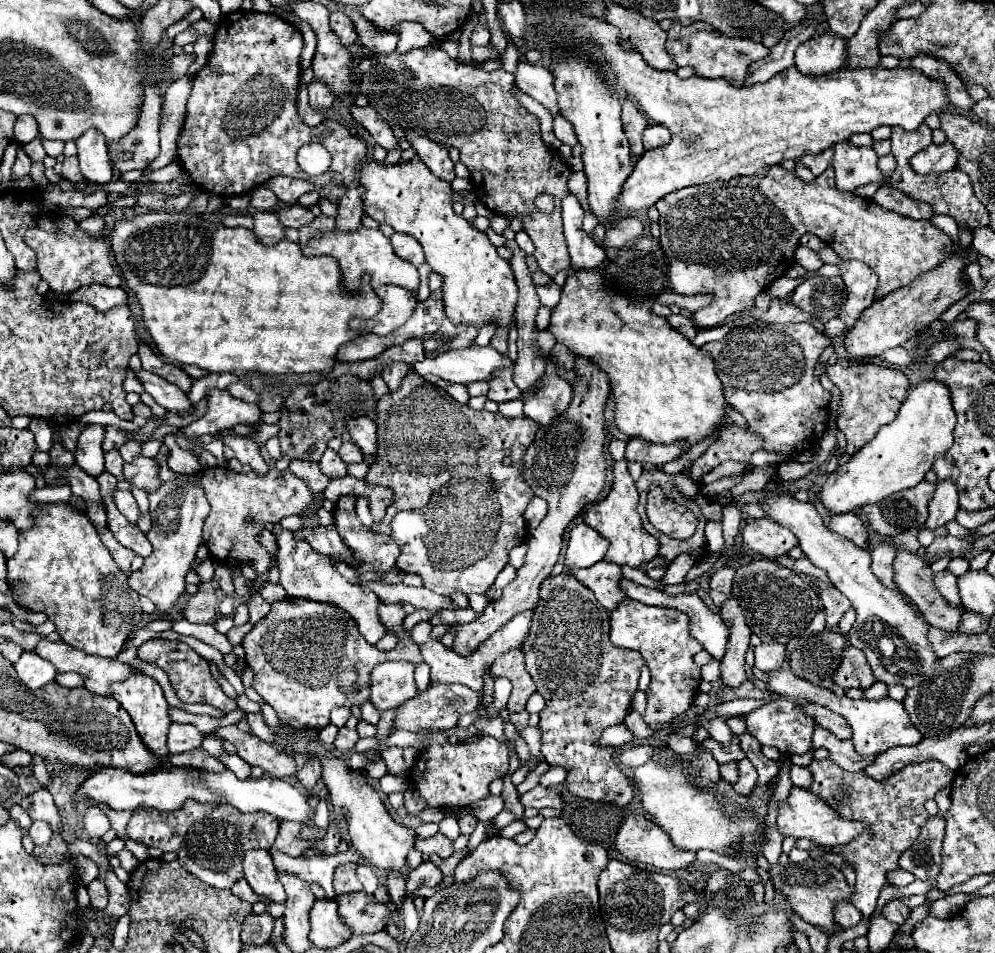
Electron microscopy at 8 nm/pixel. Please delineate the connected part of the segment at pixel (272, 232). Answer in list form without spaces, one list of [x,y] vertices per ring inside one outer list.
[[[256,212],[254,214],[254,232],[262,244],[276,244],[284,238],[286,226],[280,224],[276,212]]]

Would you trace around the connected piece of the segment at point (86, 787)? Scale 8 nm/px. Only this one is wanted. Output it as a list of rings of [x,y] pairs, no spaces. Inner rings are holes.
[[[100,768],[94,772],[76,792],[76,802],[90,800],[92,804],[106,804],[112,810],[136,810],[136,808],[158,808],[160,812],[170,812],[180,808],[184,800],[194,798],[202,802],[218,802],[218,796],[210,796],[202,784],[186,786],[186,772],[174,768],[174,772],[146,772],[134,774],[126,768]]]

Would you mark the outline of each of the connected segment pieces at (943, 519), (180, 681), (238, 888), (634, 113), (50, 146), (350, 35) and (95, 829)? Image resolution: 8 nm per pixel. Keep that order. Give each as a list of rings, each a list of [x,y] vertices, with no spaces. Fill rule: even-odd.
[[[938,480],[936,492],[928,502],[926,528],[934,530],[938,526],[944,526],[946,522],[954,520],[956,510],[958,510],[958,492],[954,480]]]
[[[154,638],[154,640],[144,642],[144,644],[138,648],[138,658],[140,658],[140,660],[148,660],[148,662],[160,666],[160,668],[168,674],[170,684],[172,684],[172,688],[176,690],[176,694],[178,694],[178,698],[180,698],[182,702],[204,702],[204,704],[216,706],[216,708],[220,708],[220,710],[224,710],[224,712],[232,712],[232,710],[236,708],[236,702],[222,692],[220,684],[218,684],[216,678],[210,674],[208,660],[202,658],[202,656],[198,656],[188,644]]]
[[[242,878],[242,880],[238,880],[234,886],[232,886],[232,894],[234,896],[238,896],[240,900],[246,900],[246,902],[250,902],[250,904],[256,904],[256,902],[266,902],[268,898],[264,898],[264,896],[258,896],[252,888],[250,888],[250,884]]]
[[[624,98],[622,100],[622,128],[626,132],[626,138],[630,142],[630,152],[640,156],[644,154],[644,146],[642,146],[642,132],[648,126],[648,118],[644,112],[638,110],[638,106]]]
[[[42,138],[42,146],[44,146],[44,150],[46,150],[46,154],[50,154],[50,156],[60,156],[63,154],[65,143],[60,140],[48,140]]]
[[[342,12],[330,14],[330,26],[332,26],[332,30],[336,32],[336,36],[340,38],[340,42],[346,48],[350,48],[352,44],[356,44],[358,34],[354,32],[354,24],[352,24],[352,20],[346,14],[342,14]]]
[[[92,806],[86,810],[84,814],[84,830],[90,838],[100,838],[110,830],[110,820],[108,816],[102,812],[102,808]]]

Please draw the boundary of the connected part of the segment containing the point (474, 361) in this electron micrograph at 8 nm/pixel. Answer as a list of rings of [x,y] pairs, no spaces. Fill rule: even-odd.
[[[468,346],[460,350],[444,350],[438,356],[426,356],[414,362],[410,370],[418,376],[438,376],[448,382],[468,384],[474,380],[488,380],[492,370],[506,368],[508,356],[502,356],[492,346]]]

